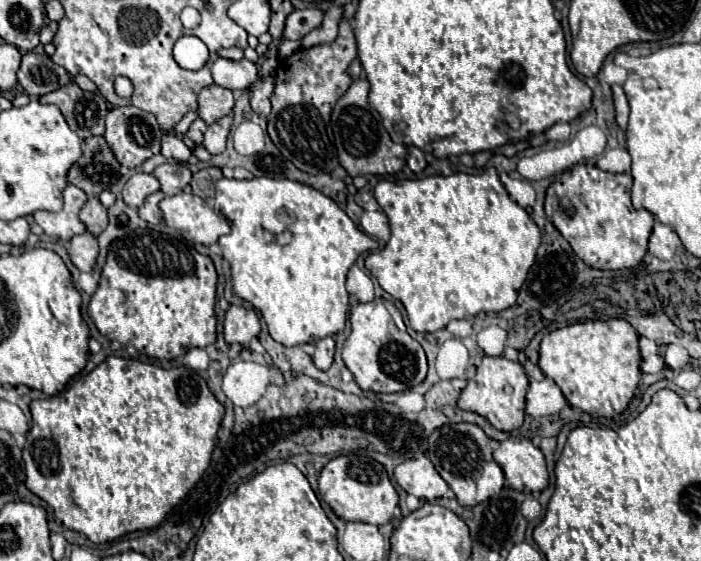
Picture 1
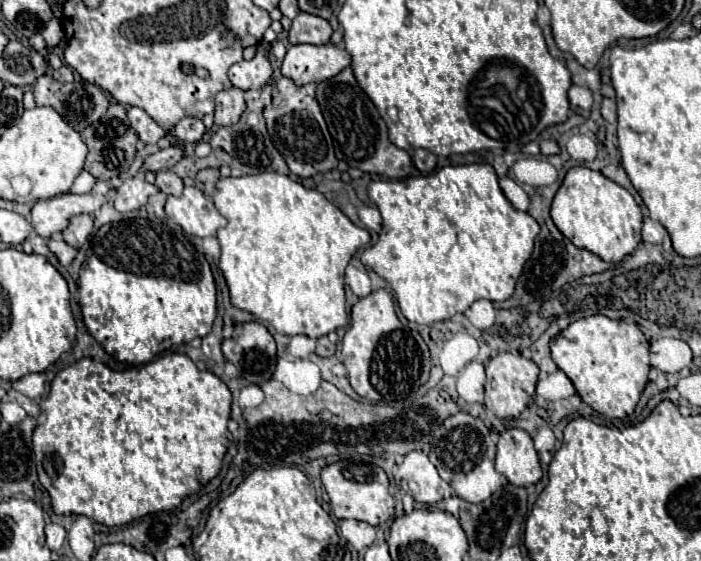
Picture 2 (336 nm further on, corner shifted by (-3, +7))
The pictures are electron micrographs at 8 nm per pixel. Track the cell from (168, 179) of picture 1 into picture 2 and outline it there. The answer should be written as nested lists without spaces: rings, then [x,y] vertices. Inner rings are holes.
[[[158,171],[156,173],[156,187],[168,195],[178,195],[184,189],[182,179],[172,171]]]

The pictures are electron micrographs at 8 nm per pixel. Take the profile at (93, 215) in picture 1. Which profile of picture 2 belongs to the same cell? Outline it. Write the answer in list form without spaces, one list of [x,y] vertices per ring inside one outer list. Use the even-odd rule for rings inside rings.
[[[86,213],[78,215],[78,217],[72,217],[68,229],[62,233],[64,241],[78,249],[78,247],[82,247],[86,243],[88,235],[92,233],[92,227],[94,227],[94,217],[86,215]]]

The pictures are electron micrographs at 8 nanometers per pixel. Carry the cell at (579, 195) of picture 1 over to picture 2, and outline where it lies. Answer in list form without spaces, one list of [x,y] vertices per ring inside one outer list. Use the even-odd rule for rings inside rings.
[[[584,165],[572,167],[550,209],[554,225],[580,249],[592,251],[604,261],[618,263],[630,255],[642,241],[642,207],[638,199],[618,183],[604,177],[600,171],[592,171]]]

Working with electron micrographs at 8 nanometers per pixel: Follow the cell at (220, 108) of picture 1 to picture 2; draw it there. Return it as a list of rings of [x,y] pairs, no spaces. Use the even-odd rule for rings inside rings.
[[[226,89],[216,95],[216,111],[214,111],[214,123],[216,125],[234,125],[240,115],[244,113],[244,91],[242,89]]]

